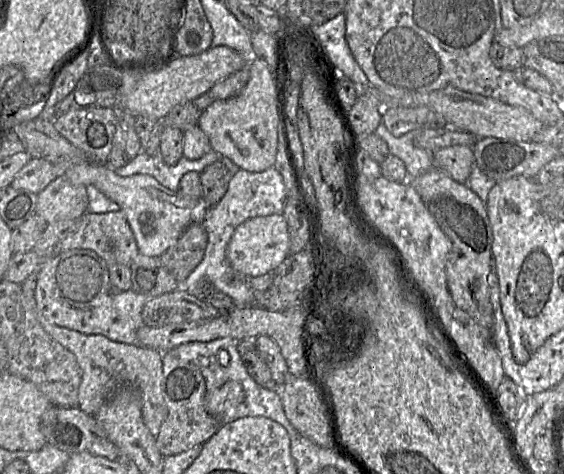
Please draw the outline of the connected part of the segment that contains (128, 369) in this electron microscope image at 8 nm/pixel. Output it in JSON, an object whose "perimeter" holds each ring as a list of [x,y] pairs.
{"perimeter":[[[38,311],[36,317],[45,332],[76,357],[82,372],[78,392],[77,407],[83,412],[95,416],[111,395],[120,387],[128,385],[135,388],[142,400],[142,416],[151,434],[158,435],[168,411],[163,400],[162,354],[139,344],[115,342],[99,334],[82,334],[59,327],[48,322]]]}

